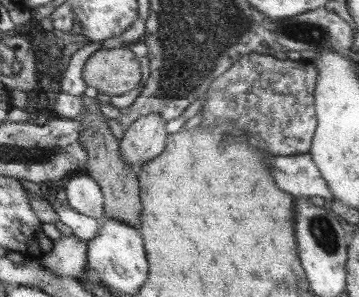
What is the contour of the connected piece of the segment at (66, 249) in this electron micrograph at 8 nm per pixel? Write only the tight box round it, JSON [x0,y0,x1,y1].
[42,236,89,278]

